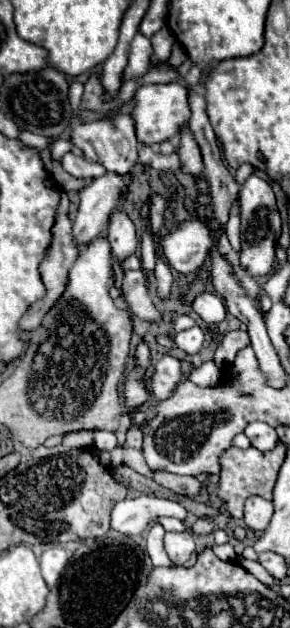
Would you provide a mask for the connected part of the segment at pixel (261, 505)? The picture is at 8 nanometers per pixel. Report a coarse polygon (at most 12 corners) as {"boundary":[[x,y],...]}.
{"boundary":[[255,495],[245,501],[245,525],[265,531],[273,503]]}

